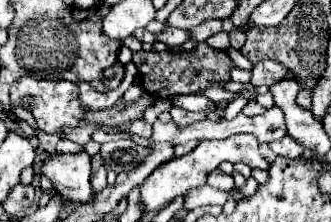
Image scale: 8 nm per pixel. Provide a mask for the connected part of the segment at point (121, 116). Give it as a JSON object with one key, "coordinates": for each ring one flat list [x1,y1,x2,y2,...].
{"coordinates":[[144,94,138,102,134,102,130,106,122,106,122,102,118,102,112,108,90,112,85,116,84,122,90,120,91,123,122,125,140,118,142,112,146,108,150,108,152,104,154,104,154,98,150,94]]}

